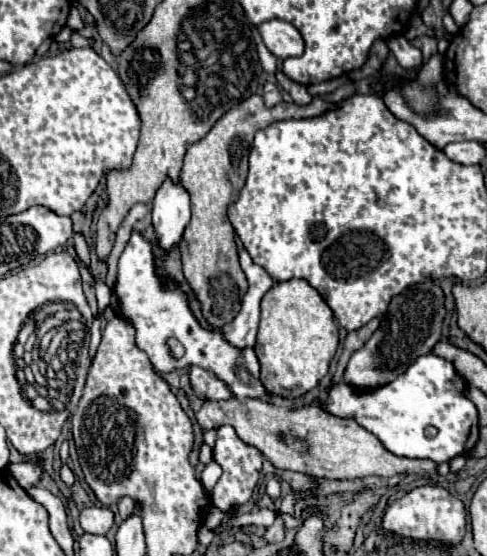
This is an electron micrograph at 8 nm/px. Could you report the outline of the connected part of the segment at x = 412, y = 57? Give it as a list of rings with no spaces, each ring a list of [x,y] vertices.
[[[403,35],[389,37],[388,47],[405,71],[411,71],[422,64],[421,51],[412,46]]]

